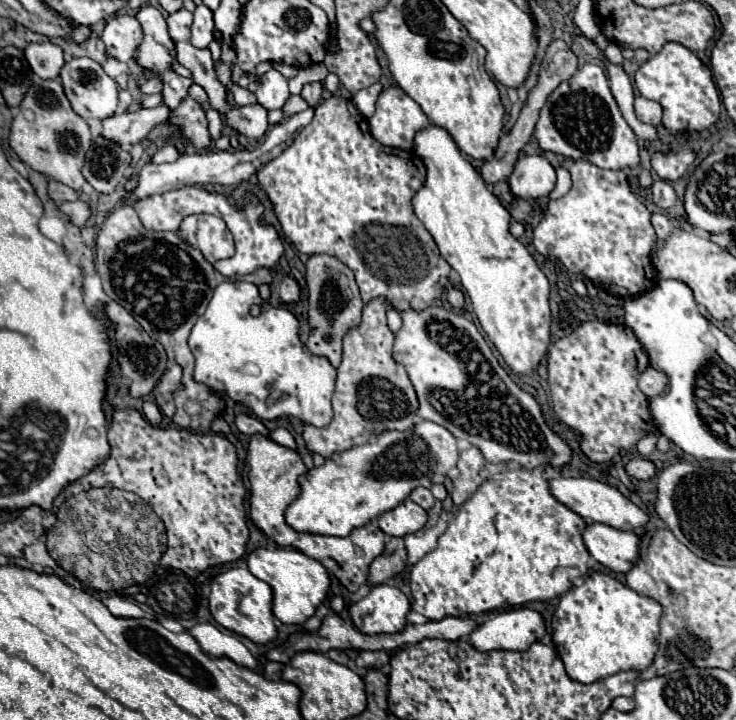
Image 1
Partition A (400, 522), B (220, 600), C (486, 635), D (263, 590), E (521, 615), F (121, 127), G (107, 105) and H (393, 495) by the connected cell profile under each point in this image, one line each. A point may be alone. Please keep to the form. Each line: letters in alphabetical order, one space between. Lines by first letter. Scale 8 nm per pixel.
A
B D
C E
F
G
H

